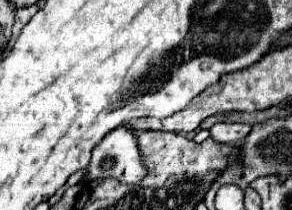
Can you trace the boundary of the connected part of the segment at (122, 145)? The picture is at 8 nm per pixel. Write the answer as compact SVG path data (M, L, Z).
M118 127L92 149L86 181L98 177L116 177L128 185L144 177L144 163L140 161L134 133Z

